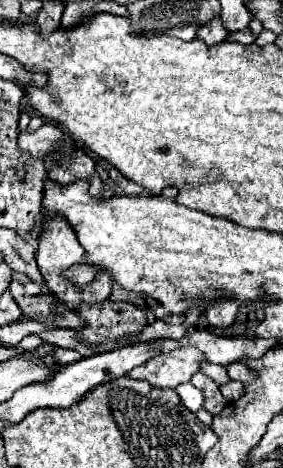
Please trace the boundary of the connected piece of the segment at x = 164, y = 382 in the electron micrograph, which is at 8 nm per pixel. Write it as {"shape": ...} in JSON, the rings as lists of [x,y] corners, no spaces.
{"shape":[[[180,347],[170,353],[158,355],[148,361],[148,383],[162,389],[176,389],[180,383],[188,383],[206,357],[196,347]]]}

